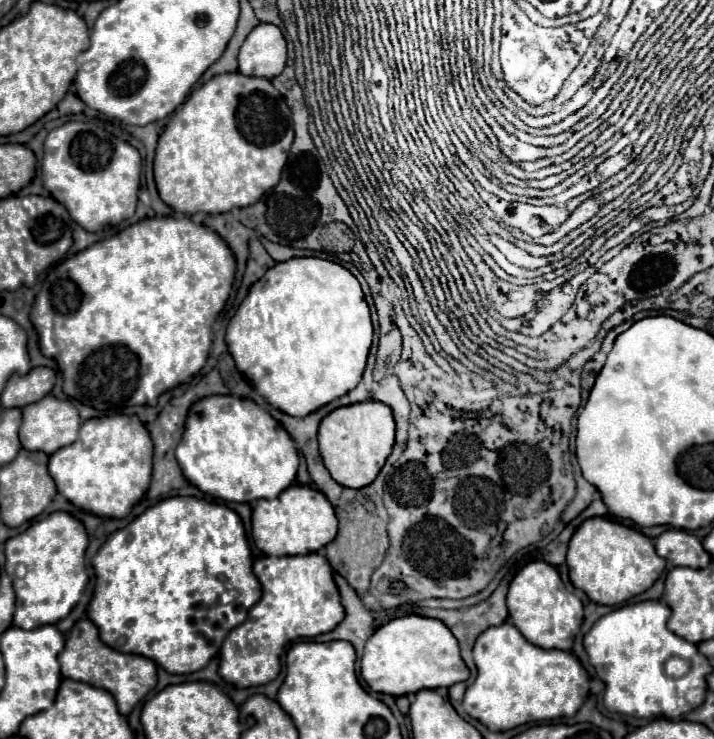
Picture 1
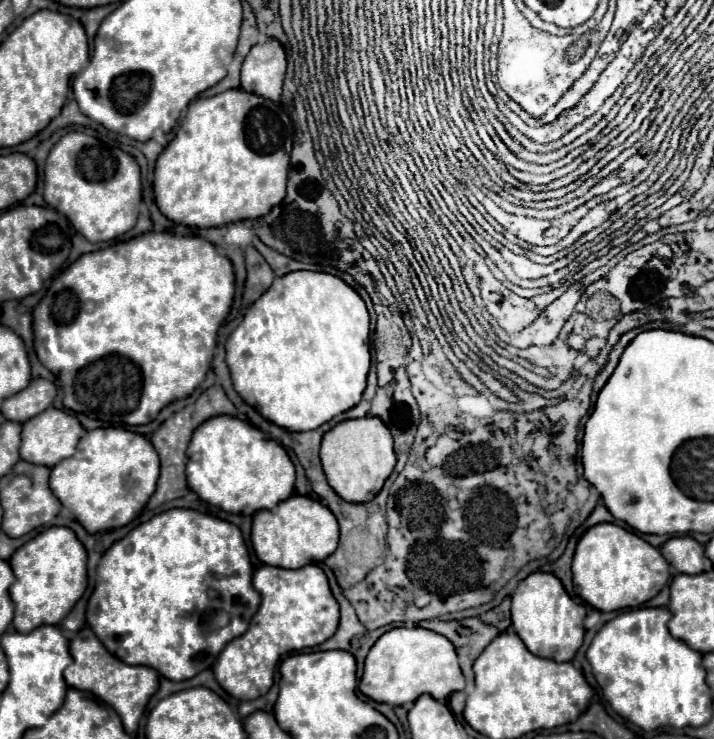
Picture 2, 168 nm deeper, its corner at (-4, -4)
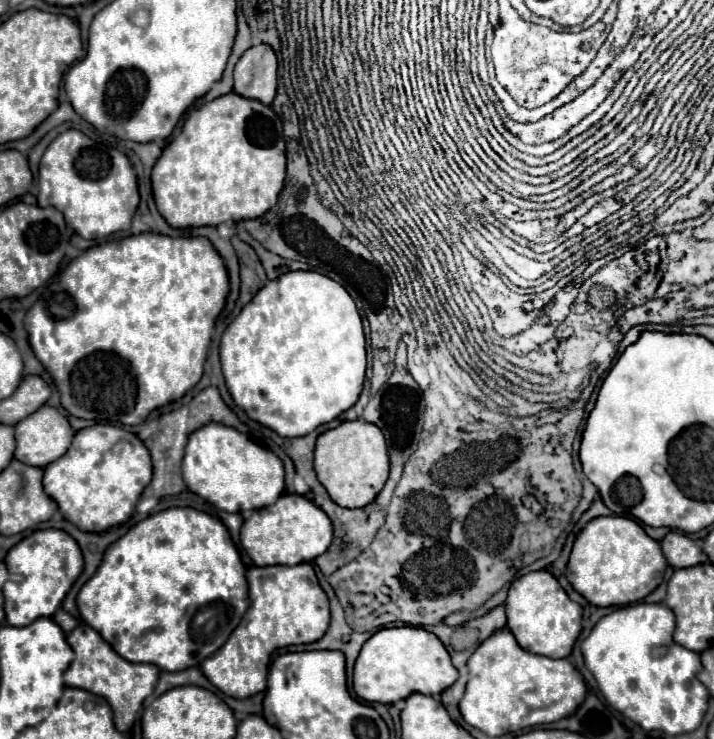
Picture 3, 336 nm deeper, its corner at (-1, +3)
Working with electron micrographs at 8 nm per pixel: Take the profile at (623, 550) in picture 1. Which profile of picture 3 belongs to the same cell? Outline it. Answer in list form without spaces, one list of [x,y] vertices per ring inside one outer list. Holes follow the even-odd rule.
[[[611,515],[589,521],[577,535],[567,563],[567,579],[577,593],[597,607],[631,605],[645,599],[663,581],[665,567],[661,545],[637,521]]]

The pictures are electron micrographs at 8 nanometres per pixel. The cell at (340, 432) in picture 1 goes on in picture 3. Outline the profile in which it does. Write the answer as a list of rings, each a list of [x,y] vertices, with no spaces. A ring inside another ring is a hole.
[[[355,419],[321,433],[315,447],[315,473],[337,505],[349,509],[369,505],[383,489],[389,475],[389,453],[381,429]]]

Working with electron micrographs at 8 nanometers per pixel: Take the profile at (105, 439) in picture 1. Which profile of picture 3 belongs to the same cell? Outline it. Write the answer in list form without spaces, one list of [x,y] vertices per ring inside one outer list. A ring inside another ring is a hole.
[[[103,423],[77,431],[67,453],[49,463],[43,477],[45,493],[57,501],[63,517],[91,533],[125,523],[149,483],[151,453],[145,443],[135,433]]]

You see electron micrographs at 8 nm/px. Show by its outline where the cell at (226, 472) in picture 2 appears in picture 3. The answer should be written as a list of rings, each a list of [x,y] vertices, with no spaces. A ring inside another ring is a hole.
[[[207,423],[191,433],[183,457],[183,479],[189,491],[229,513],[269,507],[285,491],[283,461],[223,423]]]

